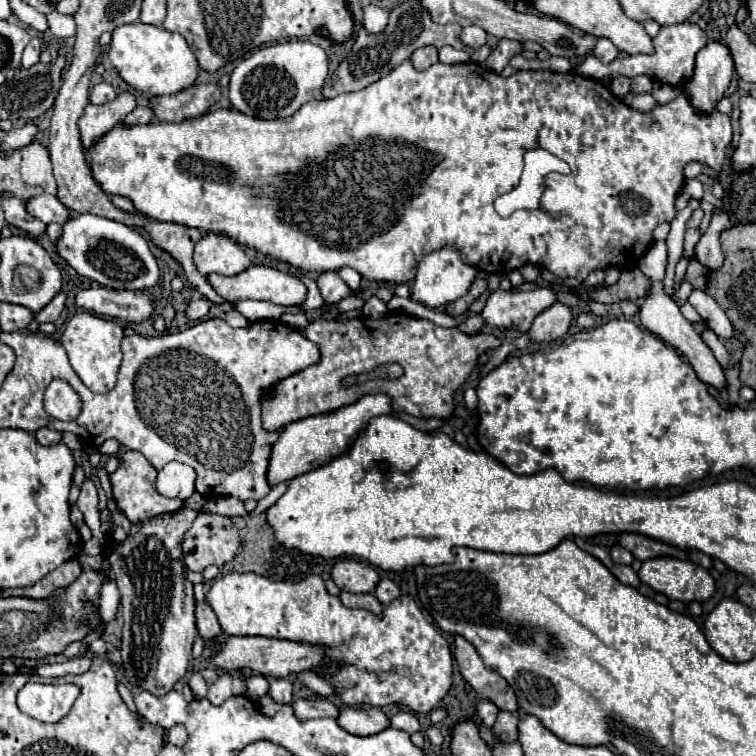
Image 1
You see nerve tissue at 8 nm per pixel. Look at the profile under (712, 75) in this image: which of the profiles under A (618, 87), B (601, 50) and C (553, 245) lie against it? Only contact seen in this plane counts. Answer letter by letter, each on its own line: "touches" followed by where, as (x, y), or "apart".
A: apart
B: apart
C: touches (694, 108)

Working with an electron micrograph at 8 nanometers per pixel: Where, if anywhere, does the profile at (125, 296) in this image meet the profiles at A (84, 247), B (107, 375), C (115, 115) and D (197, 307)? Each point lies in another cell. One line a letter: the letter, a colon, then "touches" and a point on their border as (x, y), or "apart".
A: touches (122, 289)
B: touches (102, 316)
C: apart
D: apart

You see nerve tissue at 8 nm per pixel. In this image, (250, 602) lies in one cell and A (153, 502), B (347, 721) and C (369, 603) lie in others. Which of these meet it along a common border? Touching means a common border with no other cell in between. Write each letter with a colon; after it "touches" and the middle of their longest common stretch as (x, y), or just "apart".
A: apart
B: touches (350, 705)
C: touches (362, 608)

